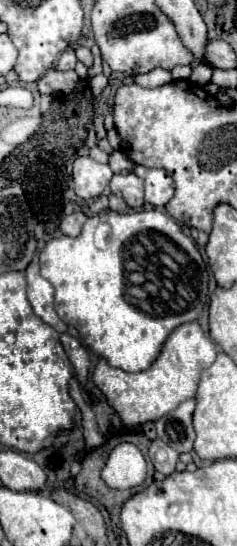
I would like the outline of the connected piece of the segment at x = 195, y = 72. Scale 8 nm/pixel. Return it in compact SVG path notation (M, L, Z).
M200 64L193 68L192 73L189 77L190 82L204 86L211 81L212 69L204 64Z

